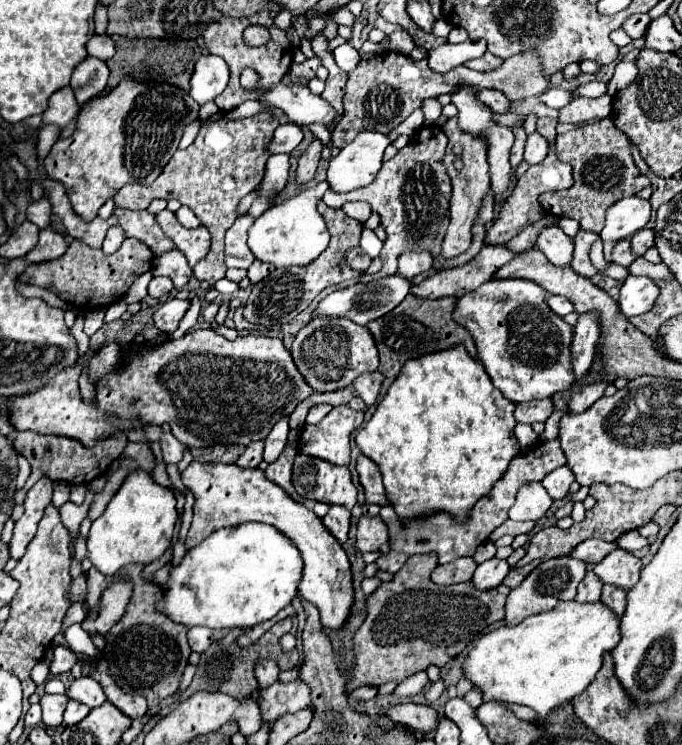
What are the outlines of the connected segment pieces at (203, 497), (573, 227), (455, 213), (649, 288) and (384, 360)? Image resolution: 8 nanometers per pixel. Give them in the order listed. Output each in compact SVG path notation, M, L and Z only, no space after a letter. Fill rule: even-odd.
M191 462L181 472L183 484L193 492L193 522L189 528L189 536L185 546L193 548L201 544L213 530L237 526L243 520L271 524L277 530L285 532L295 546L301 550L303 558L303 580L299 584L299 594L311 602L321 616L321 624L329 628L339 628L353 604L353 584L351 584L351 568L347 554L339 540L327 532L321 518L309 510L307 506L295 502L285 490L265 478L261 468L243 468L237 464L207 464L207 462Z
M555 216L556 225L559 226L565 234L570 237L574 237L580 230L580 225L576 220L570 218L559 218Z
M449 118L443 124L443 132L449 138L447 152L445 152L445 166L447 166L447 174L451 176L451 182L453 182L453 196L451 196L451 206L449 206L451 224L449 224L447 234L443 238L441 256L443 258L455 258L455 256L463 254L473 240L471 230L473 230L477 214L483 206L483 200L491 190L491 184L489 184L489 164L487 164L487 148L485 148L487 144L483 140L475 138L475 136L469 136L467 132L463 132L457 126L457 118ZM453 146L461 146L461 154L455 154Z
M629 276L621 286L619 308L627 318L641 316L653 308L657 296L659 288L655 280L647 276Z
M409 294L397 308L393 308L393 312L387 312L379 320L369 322L367 328L373 332L373 338L379 348L379 360L381 360L379 372L385 378L393 380L407 360L435 352L435 350L445 350L457 344L463 344L469 350L469 354L477 358L473 338L463 326L459 326L451 318L453 306L455 306L455 298L449 298L449 296L441 300L421 300L419 296Z

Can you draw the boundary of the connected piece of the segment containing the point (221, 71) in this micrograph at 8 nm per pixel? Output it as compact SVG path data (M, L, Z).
M205 54L195 62L195 70L191 76L191 96L195 102L205 104L217 98L227 88L229 82L229 66L225 60L213 54Z

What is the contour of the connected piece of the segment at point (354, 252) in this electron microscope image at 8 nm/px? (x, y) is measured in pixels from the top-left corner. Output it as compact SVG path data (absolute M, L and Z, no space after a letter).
M357 246L357 248L351 248L347 252L347 264L357 272L365 272L371 264L371 258L361 250L361 246Z

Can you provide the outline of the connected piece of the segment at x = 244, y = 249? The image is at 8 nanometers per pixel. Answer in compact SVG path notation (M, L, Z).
M239 216L225 236L225 264L229 268L249 268L255 262L253 252L247 246L247 230L251 228L251 216Z

